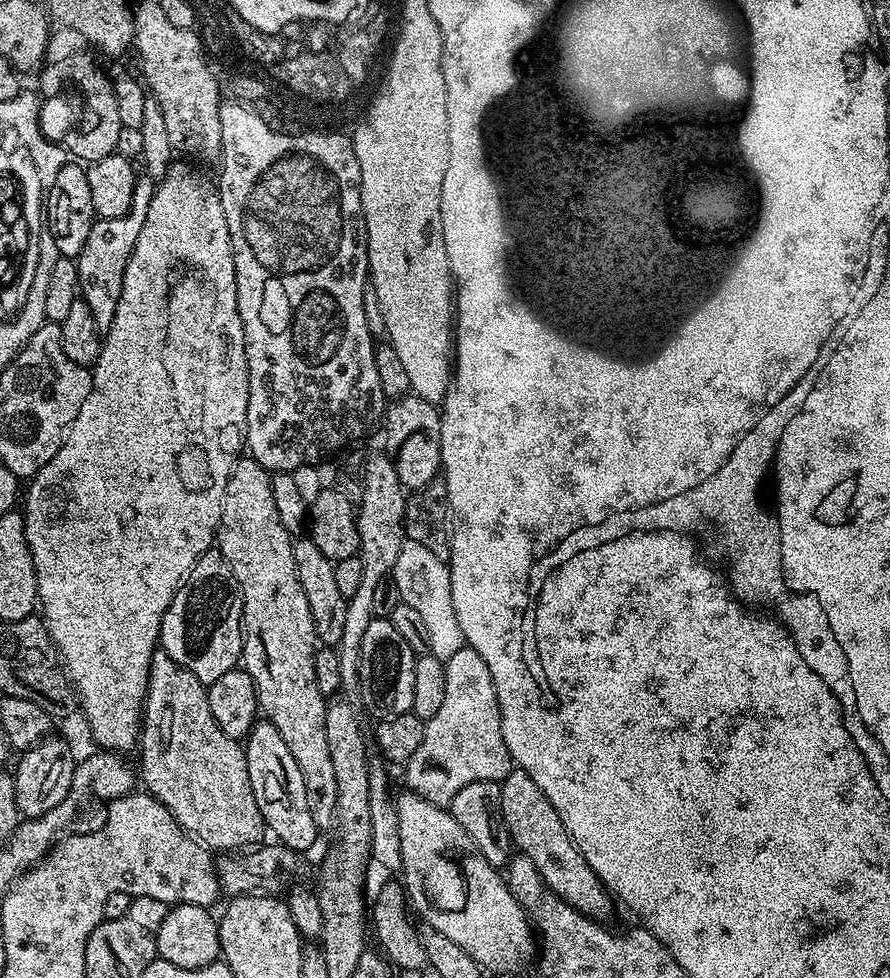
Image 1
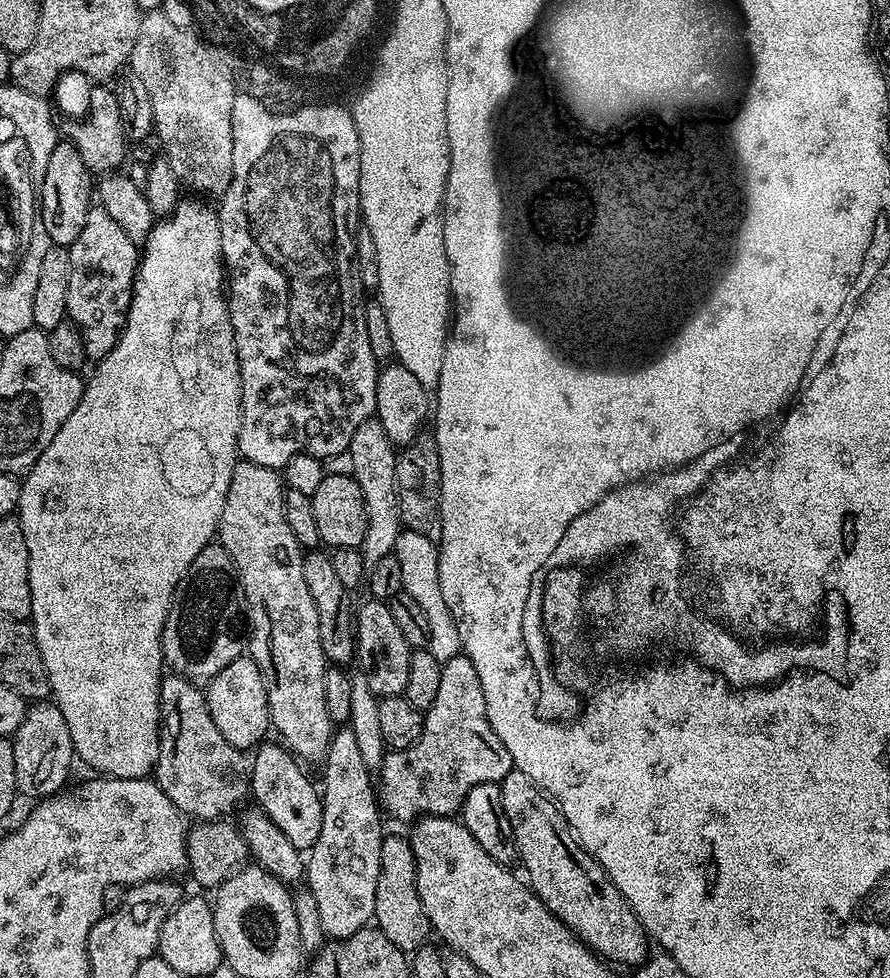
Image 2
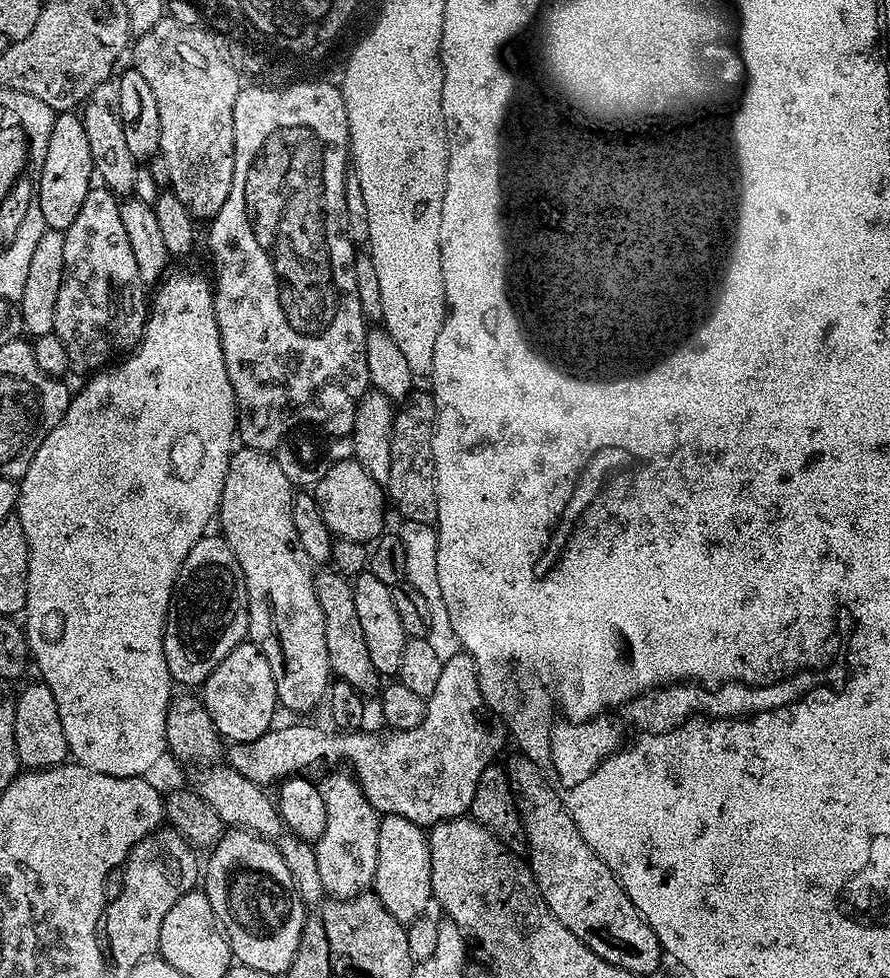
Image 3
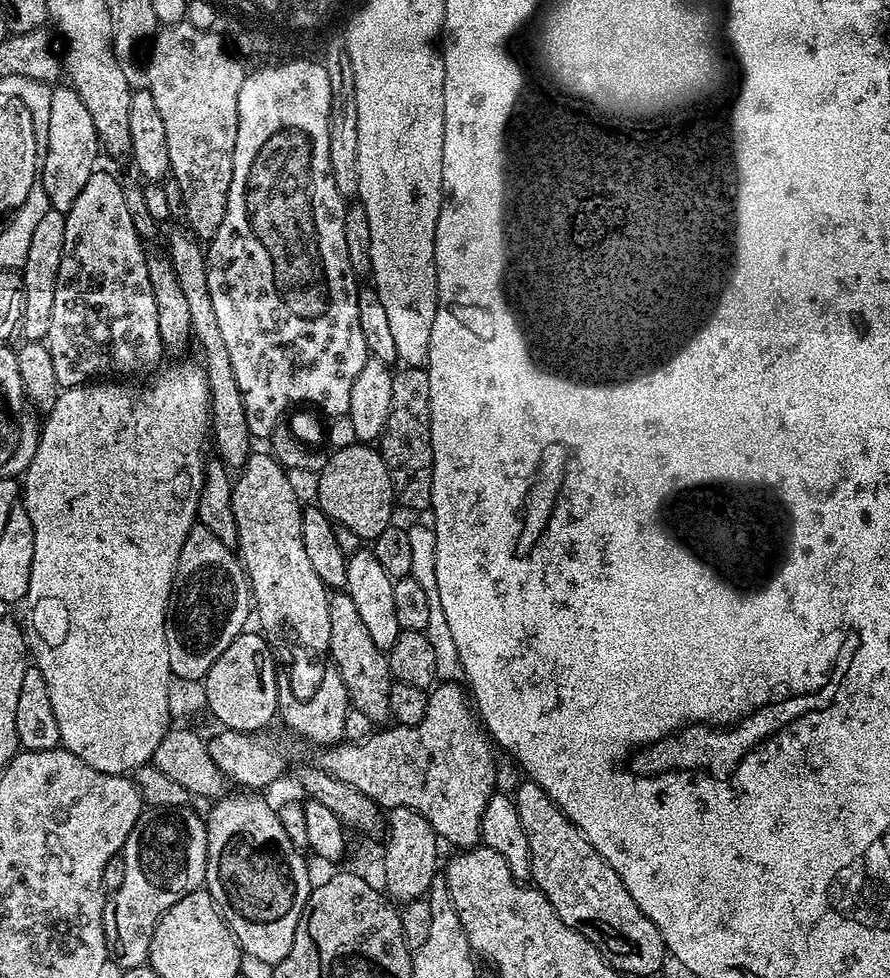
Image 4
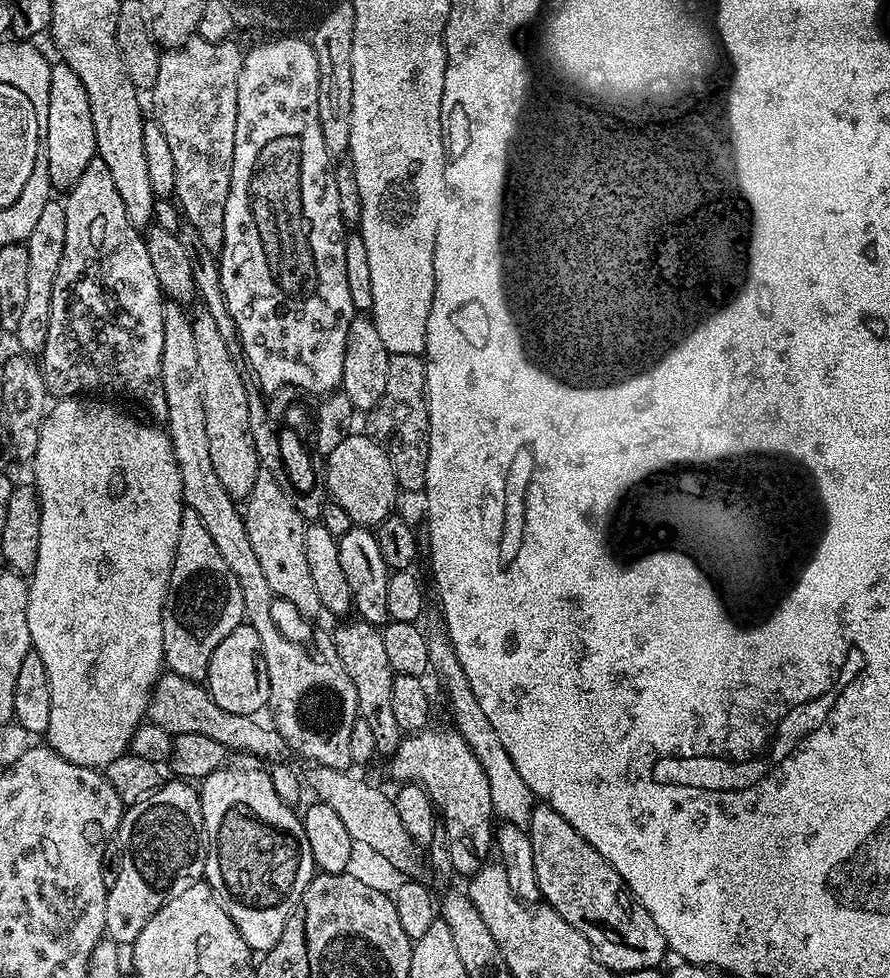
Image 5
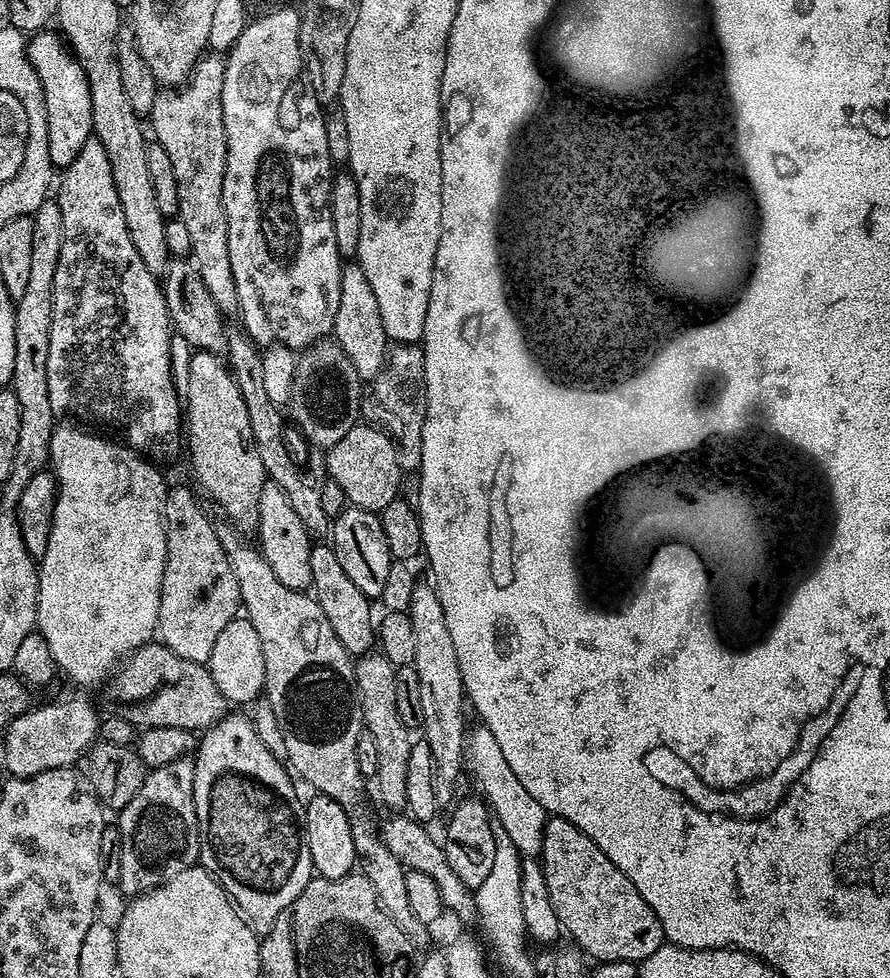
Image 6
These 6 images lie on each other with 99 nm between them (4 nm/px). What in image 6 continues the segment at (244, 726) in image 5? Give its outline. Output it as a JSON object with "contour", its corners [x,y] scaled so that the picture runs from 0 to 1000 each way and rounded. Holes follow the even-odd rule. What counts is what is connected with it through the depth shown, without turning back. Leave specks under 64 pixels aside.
{"contour":[[[179,656],[154,663],[143,672],[143,679],[144,684],[125,696],[126,720],[130,723],[127,724],[129,731],[142,734],[149,741],[158,745],[191,742],[224,749],[253,732],[254,717],[245,701],[240,701],[240,693],[230,680],[200,673],[196,665]]]}

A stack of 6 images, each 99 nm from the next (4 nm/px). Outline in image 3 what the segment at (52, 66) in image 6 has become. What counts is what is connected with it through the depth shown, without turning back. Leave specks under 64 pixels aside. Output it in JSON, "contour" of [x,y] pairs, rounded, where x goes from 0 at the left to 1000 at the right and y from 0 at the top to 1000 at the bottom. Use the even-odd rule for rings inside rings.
{"contour":[[[84,113],[69,115],[57,124],[58,132],[54,135],[54,148],[49,151],[49,169],[45,172],[45,188],[39,189],[39,208],[47,211],[47,223],[52,223],[55,234],[70,237],[88,223],[88,215],[92,215],[92,207],[97,207],[97,198],[106,190],[106,173],[101,162],[101,145],[97,145],[97,133],[93,122]]]}

